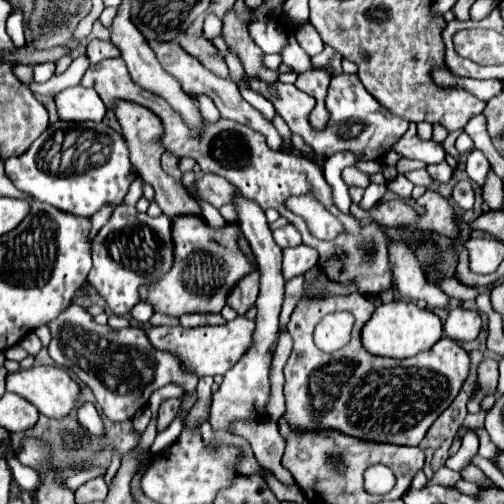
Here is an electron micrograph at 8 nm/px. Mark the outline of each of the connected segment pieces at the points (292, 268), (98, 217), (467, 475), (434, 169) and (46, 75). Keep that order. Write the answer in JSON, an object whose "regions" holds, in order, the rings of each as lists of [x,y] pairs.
{"regions":[[[[295,246],[295,248],[285,248],[283,250],[283,276],[285,280],[291,280],[295,276],[305,274],[317,264],[317,252],[309,246]]],[[[105,206],[101,212],[97,212],[95,216],[91,216],[91,232],[89,232],[89,242],[91,242],[91,240],[93,240],[93,236],[99,232],[99,228],[101,228],[101,226],[103,226],[103,224],[109,220],[111,210],[113,210],[111,206],[109,206],[109,208]]],[[[471,464],[471,466],[467,466],[467,468],[463,468],[463,470],[461,470],[461,476],[463,476],[465,480],[471,480],[471,482],[479,484],[479,486],[483,484],[481,488],[495,486],[495,484],[493,484],[493,482],[491,482],[491,480],[489,480],[489,478],[487,478],[483,472],[481,472],[481,468],[477,468],[477,466],[473,466],[473,464]]],[[[439,162],[439,164],[433,164],[433,166],[427,166],[427,172],[439,184],[449,182],[451,180],[451,174],[453,174],[453,170],[451,170],[451,166],[447,162]]],[[[53,62],[37,64],[33,68],[33,82],[47,82],[53,76],[53,70],[55,70],[55,64]]]]}

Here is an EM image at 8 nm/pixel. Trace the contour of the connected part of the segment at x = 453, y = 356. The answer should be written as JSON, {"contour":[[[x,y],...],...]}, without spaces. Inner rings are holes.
{"contour":[[[359,294],[329,296],[329,298],[319,298],[319,300],[305,298],[297,304],[297,308],[293,310],[291,320],[289,320],[293,352],[285,364],[287,410],[283,416],[289,420],[291,428],[295,428],[295,430],[335,428],[343,434],[351,434],[361,440],[417,446],[423,440],[423,436],[427,434],[429,426],[437,420],[437,416],[455,400],[455,396],[459,394],[459,390],[469,374],[469,354],[451,338],[441,338],[431,350],[421,352],[411,358],[405,358],[405,360],[373,356],[361,344],[361,328],[365,326],[365,322],[371,318],[373,312],[375,312],[375,304],[369,298],[363,298]],[[339,308],[347,308],[357,318],[351,342],[347,344],[347,348],[333,352],[333,354],[319,352],[319,348],[311,340],[311,332],[315,330],[315,324],[319,324],[321,318],[327,316],[327,312],[337,312]]]}

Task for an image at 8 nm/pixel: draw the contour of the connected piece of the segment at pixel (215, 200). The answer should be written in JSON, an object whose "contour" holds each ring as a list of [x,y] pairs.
{"contour":[[[205,174],[201,180],[197,180],[197,188],[203,200],[207,200],[209,204],[213,204],[215,208],[221,208],[223,204],[231,202],[231,192],[235,192],[237,188],[223,180],[221,176],[215,174]]]}

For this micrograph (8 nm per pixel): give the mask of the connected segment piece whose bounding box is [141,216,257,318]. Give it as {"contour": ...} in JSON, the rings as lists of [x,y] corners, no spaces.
{"contour":[[[175,216],[171,220],[171,236],[175,240],[175,266],[167,276],[161,276],[151,288],[143,288],[143,300],[153,306],[153,312],[167,316],[183,314],[219,314],[227,304],[227,292],[249,272],[257,270],[239,248],[241,228],[237,222],[227,222],[223,228],[211,228],[203,216]]]}

